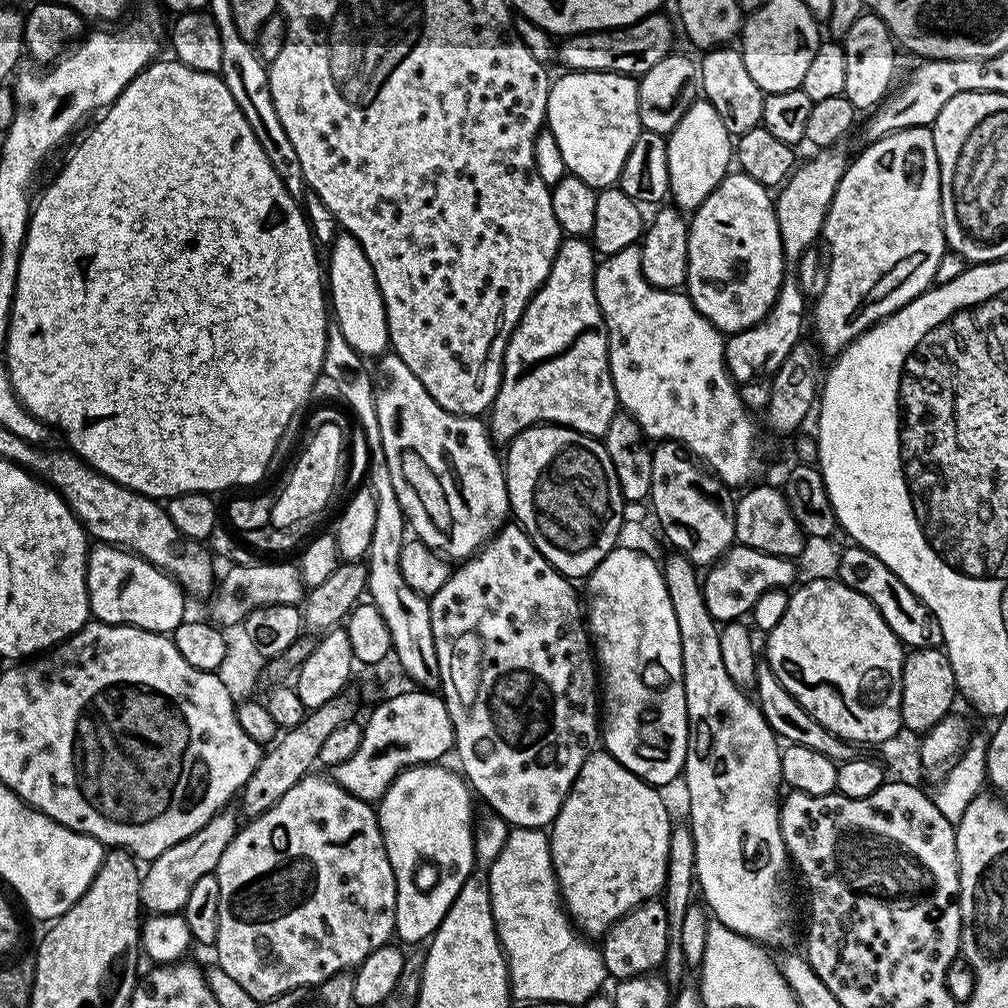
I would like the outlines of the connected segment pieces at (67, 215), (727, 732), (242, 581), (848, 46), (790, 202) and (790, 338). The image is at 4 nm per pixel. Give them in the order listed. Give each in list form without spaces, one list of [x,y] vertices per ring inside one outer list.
[[[160,58],[149,64],[124,87],[119,98],[108,105],[106,111],[99,117],[101,120],[85,134],[84,141],[73,150],[72,157],[65,162],[64,169],[53,178],[52,185],[41,196],[39,193],[28,218],[28,233],[20,251],[20,261],[16,271],[16,293],[12,299],[12,313],[8,327],[8,344],[2,349],[3,367],[8,369],[12,389],[28,413],[36,420],[43,422],[45,426],[57,424],[68,435],[67,447],[82,457],[95,472],[101,472],[106,478],[161,502],[187,492],[217,494],[216,492],[222,491],[223,488],[232,488],[235,484],[256,484],[263,478],[264,471],[267,470],[268,463],[271,462],[272,455],[275,454],[276,447],[284,436],[284,431],[291,426],[292,419],[296,416],[296,411],[310,400],[315,379],[322,372],[330,323],[330,304],[326,299],[326,280],[322,275],[322,260],[321,257],[320,260],[316,257],[318,244],[313,237],[312,227],[308,224],[308,217],[298,201],[287,192],[283,179],[274,172],[265,151],[258,144],[250,128],[250,123],[246,122],[246,116],[242,114],[242,110],[227,89],[226,82],[220,74],[194,70],[175,58],[167,59]]]
[[[672,554],[668,561],[663,561],[662,571],[666,590],[670,594],[670,606],[674,606],[674,618],[678,618],[678,638],[682,646],[682,674],[684,675],[686,714],[688,715],[688,753],[684,759],[682,781],[684,780],[684,788],[688,791],[688,816],[692,819],[690,827],[696,843],[695,883],[698,885],[699,895],[700,892],[704,895],[702,900],[709,913],[715,919],[723,922],[727,928],[743,936],[748,936],[765,946],[780,944],[787,938],[787,924],[792,920],[792,880],[794,884],[794,872],[790,867],[786,842],[782,838],[782,826],[780,825],[780,805],[782,803],[780,753],[782,744],[766,722],[766,718],[760,713],[760,705],[745,689],[734,686],[734,682],[730,682],[730,674],[726,674],[726,665],[722,662],[722,649],[718,647],[721,625],[712,617],[710,610],[706,610],[702,580],[699,575],[696,577],[697,565],[690,563],[685,556]]]
[[[232,564],[224,577],[219,577],[211,597],[212,616],[211,623],[232,628],[243,622],[250,613],[262,606],[271,604],[299,605],[306,595],[306,585],[300,578],[300,569],[292,564]]]
[[[861,14],[856,17],[847,32],[843,33],[842,47],[846,58],[846,86],[843,96],[857,110],[875,109],[884,103],[893,87],[892,79],[896,76],[898,48],[893,41],[892,33],[888,31],[880,16]]]
[[[820,150],[815,153],[813,160],[806,161],[804,165],[801,163],[779,189],[780,197],[775,197],[774,207],[780,223],[780,238],[789,249],[803,250],[813,243],[815,236],[817,239],[821,235],[824,216],[828,213],[846,167],[846,160],[840,156],[831,156],[832,154],[831,151]]]
[[[788,282],[781,287],[780,295],[776,297],[776,304],[772,307],[768,317],[760,324],[747,328],[741,332],[731,333],[724,342],[724,365],[737,385],[744,385],[755,380],[769,368],[769,373],[776,373],[786,362],[790,350],[801,343],[800,331],[806,328],[806,296],[796,282]]]

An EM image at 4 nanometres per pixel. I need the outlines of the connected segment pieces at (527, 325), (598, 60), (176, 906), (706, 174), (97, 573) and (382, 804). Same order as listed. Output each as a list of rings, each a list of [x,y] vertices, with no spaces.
[[[561,239],[560,249],[550,266],[550,274],[546,278],[546,282],[532,296],[532,301],[526,306],[526,310],[522,314],[519,326],[513,330],[512,337],[508,339],[506,354],[504,355],[504,378],[500,382],[496,400],[490,409],[490,417],[492,416],[492,420],[490,419],[490,435],[493,441],[501,442],[500,440],[504,440],[503,442],[510,442],[522,430],[533,428],[536,424],[543,423],[558,424],[561,428],[572,428],[574,431],[581,432],[587,436],[603,438],[610,426],[610,422],[617,416],[618,401],[612,375],[610,374],[610,362],[608,361],[608,328],[604,325],[604,315],[598,306],[598,298],[594,294],[594,274],[596,273],[597,263],[597,253],[587,239]]]
[[[661,14],[644,16],[624,28],[601,28],[595,32],[574,32],[559,45],[558,60],[573,72],[613,72],[623,76],[644,76],[650,66],[662,62],[673,51],[672,24]]]
[[[228,811],[217,812],[206,826],[202,826],[202,830],[190,834],[190,838],[182,838],[182,842],[170,846],[147,865],[140,881],[140,903],[145,911],[153,915],[179,913],[190,896],[191,887],[200,878],[215,873],[222,854],[238,831],[236,816]]]
[[[697,98],[676,123],[667,142],[670,200],[677,209],[691,214],[698,206],[702,206],[702,202],[706,202],[718,182],[722,182],[722,178],[728,175],[734,160],[734,140],[728,135],[722,118],[718,118],[718,110],[714,110],[708,100]]]
[[[115,544],[89,547],[86,586],[88,611],[102,624],[125,624],[147,632],[171,634],[186,619],[184,589],[162,569]]]
[[[437,762],[415,764],[412,768],[404,769],[398,774],[398,778],[394,778],[394,782],[378,802],[380,833],[386,846],[386,858],[390,858],[390,870],[394,870],[396,883],[395,935],[412,944],[408,946],[420,946],[420,943],[423,945],[438,930],[442,918],[446,918],[446,910],[450,910],[454,898],[458,898],[458,890],[462,890],[466,878],[473,875],[472,863],[478,855],[473,840],[474,793],[459,771],[451,772],[450,769],[443,768],[444,766],[443,763]]]

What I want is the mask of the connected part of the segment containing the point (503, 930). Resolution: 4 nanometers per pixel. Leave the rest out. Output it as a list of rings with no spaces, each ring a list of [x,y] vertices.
[[[512,828],[505,845],[499,848],[495,856],[496,861],[493,862],[492,869],[486,872],[486,879],[492,899],[492,913],[496,923],[496,933],[500,939],[500,944],[504,948],[504,958],[508,961],[508,986],[512,990],[513,1001],[541,1000],[544,1004],[576,1004],[576,1006],[582,1006],[603,989],[600,987],[603,986],[604,980],[609,979],[609,974],[604,965],[604,959],[600,956],[599,947],[591,939],[585,938],[577,931],[569,917],[568,909],[564,906],[564,901],[560,899],[560,883],[556,881],[556,871],[552,865],[552,845],[549,835],[536,828]]]

